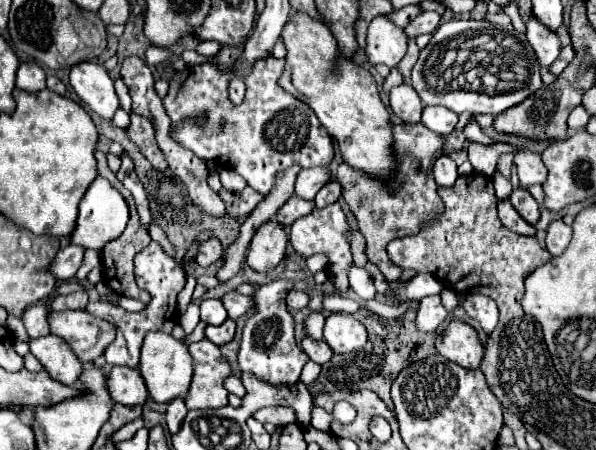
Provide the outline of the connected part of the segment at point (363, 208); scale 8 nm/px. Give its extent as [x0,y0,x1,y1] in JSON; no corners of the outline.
[336,124,444,280]

